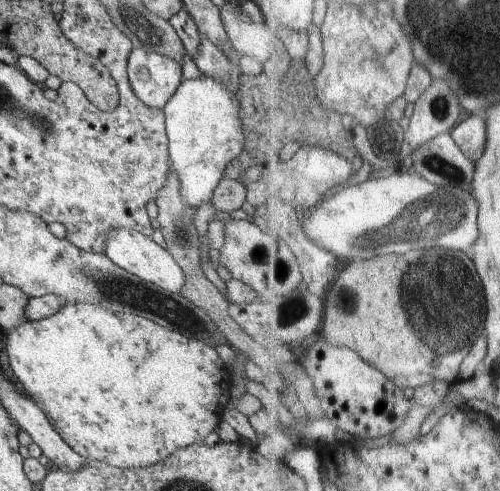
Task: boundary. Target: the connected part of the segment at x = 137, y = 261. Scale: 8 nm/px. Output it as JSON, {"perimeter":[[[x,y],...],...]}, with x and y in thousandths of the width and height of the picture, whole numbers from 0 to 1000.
{"perimeter":[[[236,464],[232,470],[222,470],[212,493],[210,517],[222,527],[224,536],[230,536],[252,556],[264,558],[286,574],[324,587],[328,593],[360,599],[370,582],[370,560],[350,527],[332,507],[286,475],[256,464]]]}

